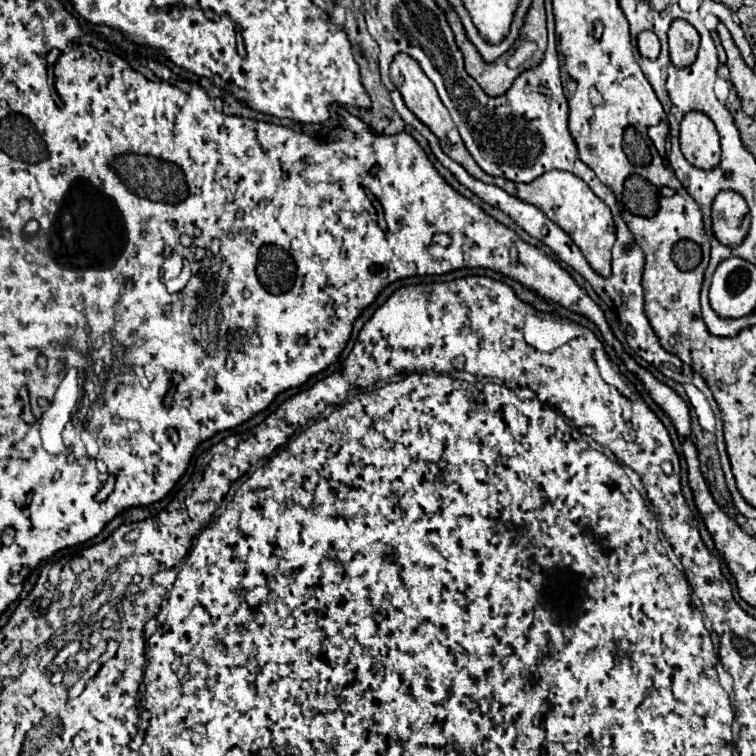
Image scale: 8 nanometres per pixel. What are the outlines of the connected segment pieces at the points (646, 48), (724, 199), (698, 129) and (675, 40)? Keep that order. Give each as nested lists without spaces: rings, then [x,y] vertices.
[[[645,30],[645,32],[641,32],[637,36],[637,46],[639,46],[641,56],[645,56],[649,60],[655,60],[659,56],[659,50],[661,50],[659,38],[653,32],[649,32],[649,30]]]
[[[723,190],[713,202],[713,232],[721,244],[737,246],[749,232],[749,206],[739,192]]]
[[[687,112],[681,120],[681,152],[701,170],[711,170],[721,160],[719,134],[711,118],[703,112]]]
[[[673,20],[669,28],[669,54],[677,68],[693,64],[699,48],[699,34],[687,20]]]

